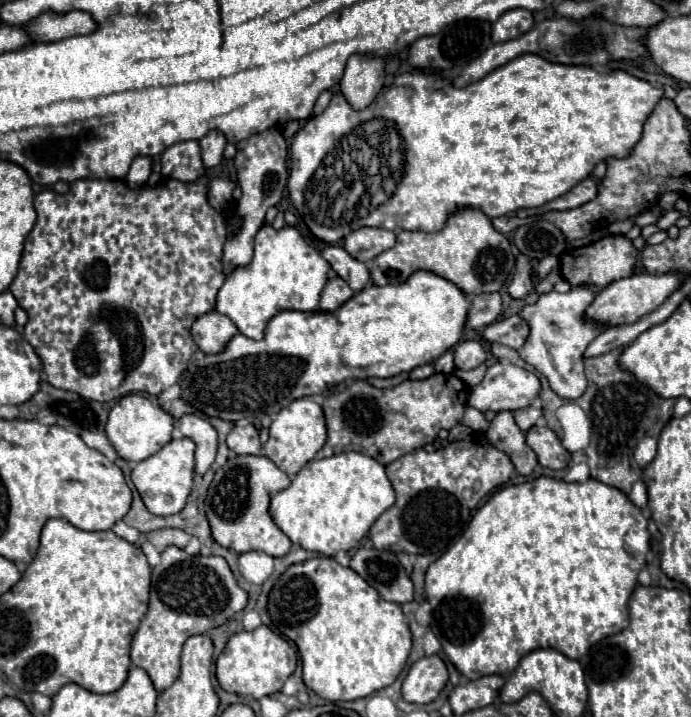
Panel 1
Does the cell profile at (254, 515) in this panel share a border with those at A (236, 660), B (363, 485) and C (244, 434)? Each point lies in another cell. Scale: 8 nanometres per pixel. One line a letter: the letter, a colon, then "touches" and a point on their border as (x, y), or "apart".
A: apart
B: touches (272, 518)
C: touches (247, 454)

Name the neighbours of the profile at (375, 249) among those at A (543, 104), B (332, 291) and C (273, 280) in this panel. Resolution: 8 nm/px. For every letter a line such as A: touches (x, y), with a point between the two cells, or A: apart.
A: touches (369, 226)
B: apart
C: apart

